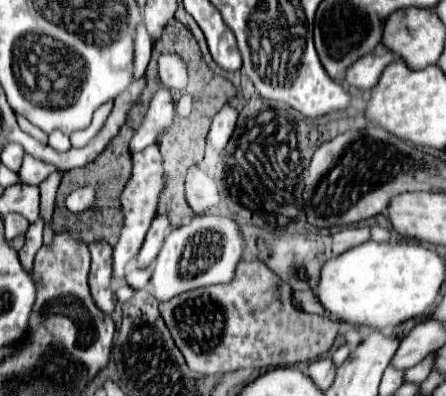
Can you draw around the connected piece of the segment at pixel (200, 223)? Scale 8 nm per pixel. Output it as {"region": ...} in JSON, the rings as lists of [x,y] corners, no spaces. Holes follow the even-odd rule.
{"region":[[[202,214],[194,216],[188,224],[174,228],[170,236],[164,240],[164,246],[152,268],[152,296],[160,302],[174,298],[182,292],[210,286],[210,284],[226,284],[234,278],[234,270],[244,254],[244,238],[238,222],[228,216],[212,216]],[[180,258],[182,258],[182,274],[180,274]]]}

